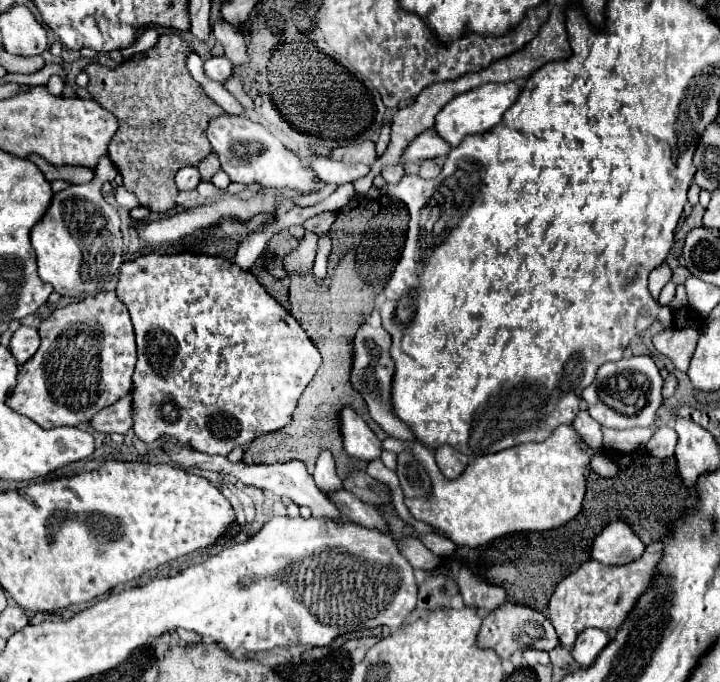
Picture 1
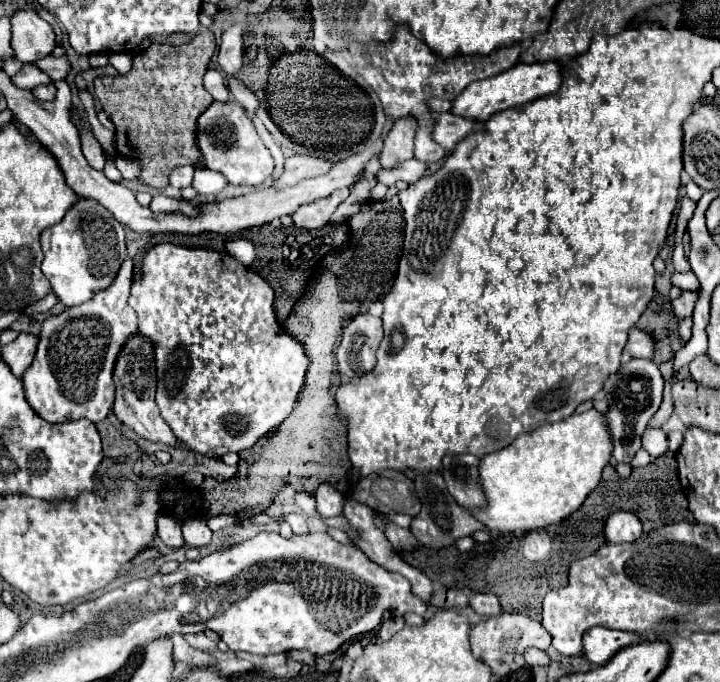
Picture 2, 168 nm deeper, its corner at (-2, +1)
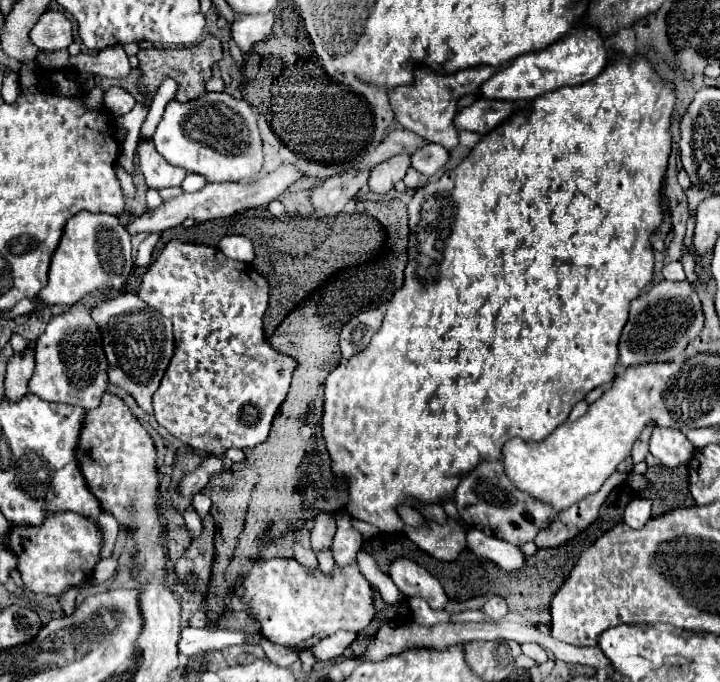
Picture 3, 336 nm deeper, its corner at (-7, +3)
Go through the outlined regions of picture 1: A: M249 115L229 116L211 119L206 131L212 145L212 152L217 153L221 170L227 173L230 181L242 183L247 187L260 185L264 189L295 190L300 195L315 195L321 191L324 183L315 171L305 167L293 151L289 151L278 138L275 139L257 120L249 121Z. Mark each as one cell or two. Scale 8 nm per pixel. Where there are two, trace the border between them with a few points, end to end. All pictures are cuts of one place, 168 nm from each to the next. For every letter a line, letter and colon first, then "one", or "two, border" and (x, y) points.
A: one

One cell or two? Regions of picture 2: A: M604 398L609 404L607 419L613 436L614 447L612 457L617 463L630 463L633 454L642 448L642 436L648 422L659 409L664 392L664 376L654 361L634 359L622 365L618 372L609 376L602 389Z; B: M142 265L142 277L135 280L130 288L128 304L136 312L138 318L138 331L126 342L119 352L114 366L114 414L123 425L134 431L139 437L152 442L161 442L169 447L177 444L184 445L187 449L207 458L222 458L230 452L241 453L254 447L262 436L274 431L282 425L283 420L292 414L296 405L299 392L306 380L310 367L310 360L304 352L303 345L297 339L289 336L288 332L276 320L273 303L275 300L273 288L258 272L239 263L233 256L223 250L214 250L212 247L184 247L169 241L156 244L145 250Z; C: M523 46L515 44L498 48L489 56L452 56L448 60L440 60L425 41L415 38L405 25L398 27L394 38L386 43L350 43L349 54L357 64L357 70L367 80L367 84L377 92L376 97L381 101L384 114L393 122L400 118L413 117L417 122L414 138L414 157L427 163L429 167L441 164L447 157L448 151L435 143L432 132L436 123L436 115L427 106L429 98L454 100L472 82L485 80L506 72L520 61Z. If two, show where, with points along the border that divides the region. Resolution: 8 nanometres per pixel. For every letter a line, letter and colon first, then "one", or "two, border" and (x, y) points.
A: one
B: two, border (137, 331), (146, 335), (154, 345), (157, 380), (155, 403), (160, 416), (178, 443)
C: one

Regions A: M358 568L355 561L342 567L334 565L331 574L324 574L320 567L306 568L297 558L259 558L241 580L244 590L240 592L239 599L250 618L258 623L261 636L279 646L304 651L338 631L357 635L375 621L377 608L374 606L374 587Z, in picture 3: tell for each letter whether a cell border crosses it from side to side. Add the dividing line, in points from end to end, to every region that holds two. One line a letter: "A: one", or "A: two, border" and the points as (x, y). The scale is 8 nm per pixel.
A: one

